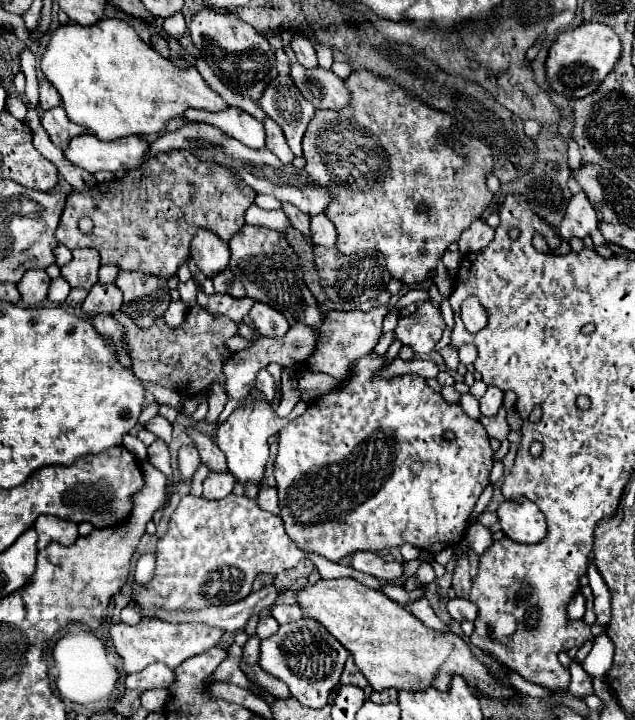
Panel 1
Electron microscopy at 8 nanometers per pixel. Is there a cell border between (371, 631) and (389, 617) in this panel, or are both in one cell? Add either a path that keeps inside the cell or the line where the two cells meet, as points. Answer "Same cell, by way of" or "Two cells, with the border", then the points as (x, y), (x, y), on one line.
Same cell, by way of (379, 629)

